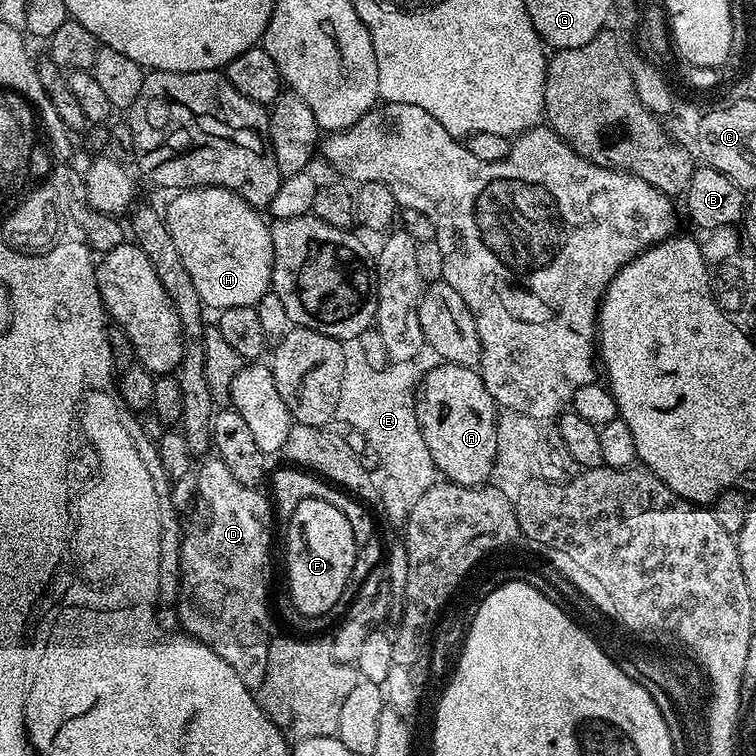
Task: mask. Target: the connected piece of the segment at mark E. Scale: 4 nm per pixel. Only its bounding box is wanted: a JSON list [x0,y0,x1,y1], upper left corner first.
[340,339,438,499]

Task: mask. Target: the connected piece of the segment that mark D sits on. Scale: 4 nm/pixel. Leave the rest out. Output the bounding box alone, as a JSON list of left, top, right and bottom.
[174,454,274,690]

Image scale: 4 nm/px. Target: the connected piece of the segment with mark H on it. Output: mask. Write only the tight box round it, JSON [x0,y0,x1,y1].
[162,188,274,310]

